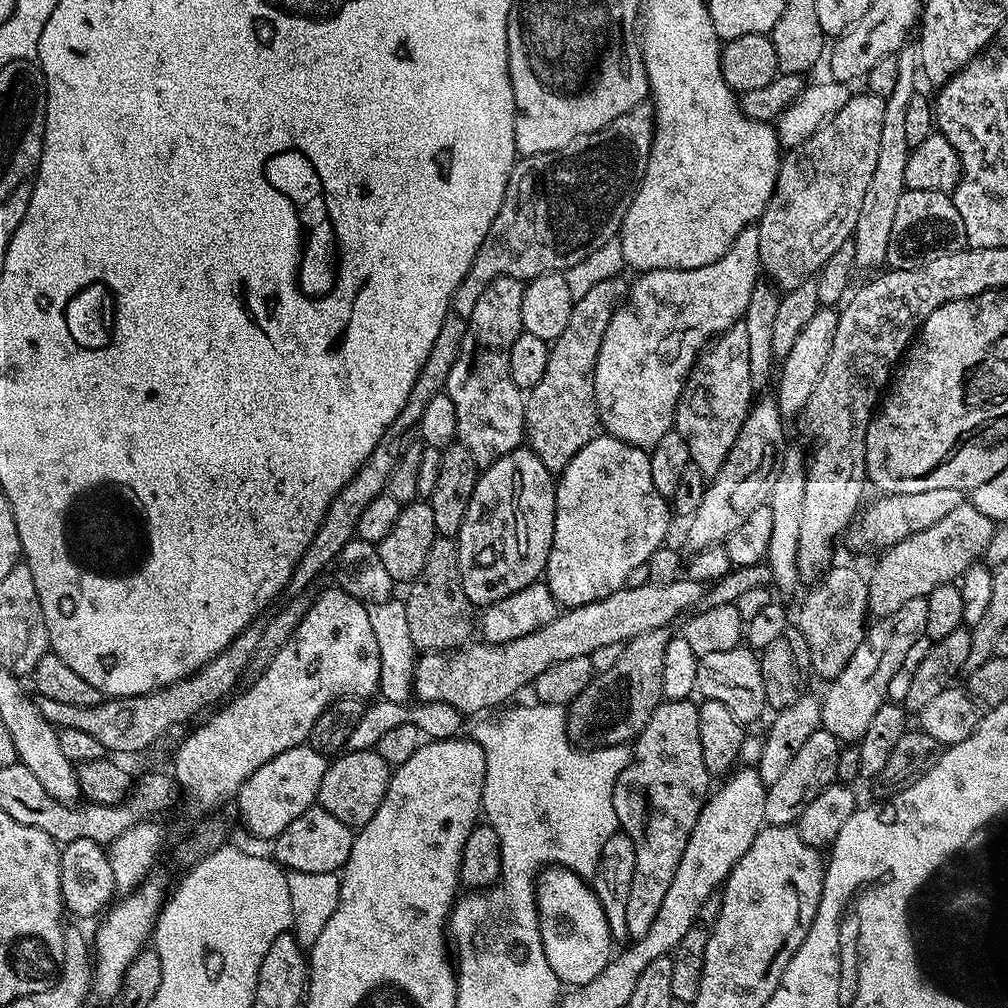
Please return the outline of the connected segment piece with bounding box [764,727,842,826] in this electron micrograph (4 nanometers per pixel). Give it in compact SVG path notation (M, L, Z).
M819 727L810 738L806 738L805 744L798 749L798 754L790 758L790 766L786 766L786 771L778 782L767 785L765 794L765 825L786 824L795 825L799 820L802 810L822 794L826 786L830 786L836 780L838 770L838 754L842 747L841 741L834 738L825 728Z

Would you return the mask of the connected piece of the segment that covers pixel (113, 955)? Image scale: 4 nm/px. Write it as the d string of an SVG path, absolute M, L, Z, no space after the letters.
M153 878L145 879L123 897L124 901L113 903L103 913L94 936L94 992L95 995L111 998L118 994L124 984L124 975L134 958L149 943L153 935L160 909L166 903L166 892Z

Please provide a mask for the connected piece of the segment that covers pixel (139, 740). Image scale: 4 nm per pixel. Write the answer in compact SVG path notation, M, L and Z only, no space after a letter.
M259 627L247 628L234 638L234 642L230 642L230 646L226 646L226 650L222 650L222 654L206 662L206 666L165 688L137 696L104 698L94 706L69 706L66 702L54 702L54 698L40 696L38 700L40 713L42 718L46 718L46 722L53 724L57 730L70 728L90 734L97 742L102 742L105 753L144 752L171 728L178 727L199 712L207 713L236 690L234 689L236 683L243 678L244 671L250 666L253 667L260 634Z

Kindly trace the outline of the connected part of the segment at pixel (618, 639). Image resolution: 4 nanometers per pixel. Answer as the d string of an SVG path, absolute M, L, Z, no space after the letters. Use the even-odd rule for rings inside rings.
M687 578L669 584L625 586L598 602L561 611L546 626L522 638L514 638L514 642L469 642L463 648L454 648L450 652L424 652L416 662L412 691L417 701L446 702L446 706L454 706L454 710L461 714L484 712L487 708L499 709L509 703L507 700L515 692L522 691L527 684L528 687L535 685L538 674L542 674L542 670L550 670L554 662L591 656L601 646L625 645L638 638L638 634L668 628L671 620L695 609L705 591L705 585Z

